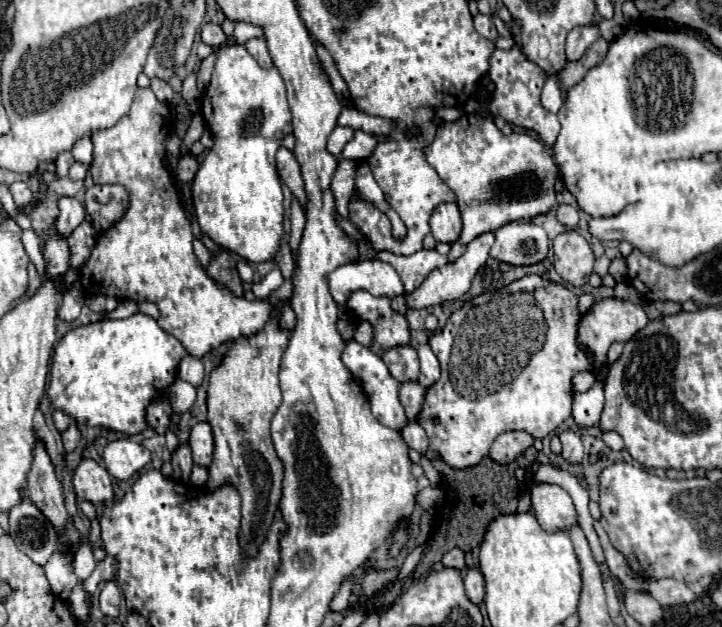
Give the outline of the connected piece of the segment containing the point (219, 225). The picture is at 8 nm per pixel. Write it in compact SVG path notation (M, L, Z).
M242 45L218 51L210 85L202 97L202 113L214 135L214 147L192 181L200 229L246 261L268 261L284 239L284 195L274 155L282 137L292 133L280 71L260 67Z

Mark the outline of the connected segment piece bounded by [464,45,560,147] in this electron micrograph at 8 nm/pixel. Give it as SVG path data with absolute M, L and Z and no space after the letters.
M514 45L510 51L494 49L494 53L490 57L488 75L496 85L492 101L488 101L488 103L468 101L464 111L480 111L480 107L488 107L488 111L492 111L492 115L502 115L512 125L520 125L520 127L536 131L542 137L542 141L548 147L552 147L552 143L556 141L556 135L560 133L560 123L558 123L558 117L554 113L546 111L540 103L540 93L542 93L542 85L546 81L546 73L540 67L536 67L536 63L528 61L524 51L518 45Z

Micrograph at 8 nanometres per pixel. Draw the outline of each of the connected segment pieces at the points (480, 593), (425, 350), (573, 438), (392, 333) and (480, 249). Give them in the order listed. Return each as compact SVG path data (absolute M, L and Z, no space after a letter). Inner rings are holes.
M472 567L472 569L466 571L464 585L466 585L466 595L468 595L474 603L480 603L482 597L484 597L484 575L480 573L478 567Z
M428 343L418 347L418 359L420 359L420 379L418 379L418 383L424 389L428 389L430 385L434 385L440 379L440 363L438 363L438 359L432 353Z
M564 431L560 435L560 441L562 441L562 457L572 465L580 465L582 457L584 457L580 437L576 433L572 433L572 431Z
M356 291L346 301L346 309L356 321L368 321L372 325L374 337L368 349L374 355L382 357L392 347L410 345L408 321L390 307L388 297L372 297L366 291Z
M484 233L476 239L472 239L468 245L466 245L466 251L462 257L458 257L456 261L448 261L446 265L434 269L426 279L424 283L412 293L412 295L406 295L406 303L410 309L422 309L422 307L434 307L434 305L440 305L444 301L458 301L462 295L466 295L472 287L472 279L474 275L478 273L478 269L486 263L488 259L488 251L494 243L494 233Z

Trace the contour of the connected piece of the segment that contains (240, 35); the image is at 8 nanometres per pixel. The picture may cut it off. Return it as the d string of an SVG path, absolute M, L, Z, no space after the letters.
M236 23L236 31L234 37L238 43L246 43L252 37L262 37L262 27L256 25L248 25L248 23Z

